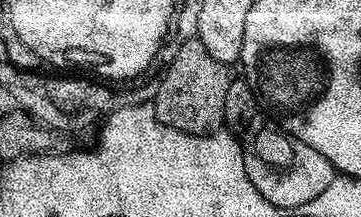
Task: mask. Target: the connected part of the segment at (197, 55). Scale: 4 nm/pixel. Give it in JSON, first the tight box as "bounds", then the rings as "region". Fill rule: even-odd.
{"bounds":[155,38,233,134],"region":[[[198,38],[187,40],[175,52],[159,89],[155,92],[155,116],[165,126],[192,134],[207,134],[223,124],[225,94],[233,79],[228,65],[217,62]]]}

